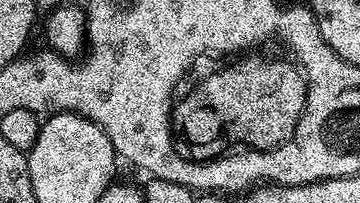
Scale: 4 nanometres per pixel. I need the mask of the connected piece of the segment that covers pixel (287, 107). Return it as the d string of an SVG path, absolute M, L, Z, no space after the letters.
M250 52L227 61L230 63L219 74L208 75L187 98L179 97L173 103L172 133L180 157L190 162L213 162L221 159L229 146L250 146L246 148L255 151L272 150L275 146L283 146L296 132L296 124L306 110L305 73L293 61L281 62L262 54L265 53Z

